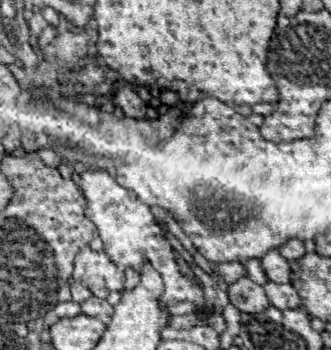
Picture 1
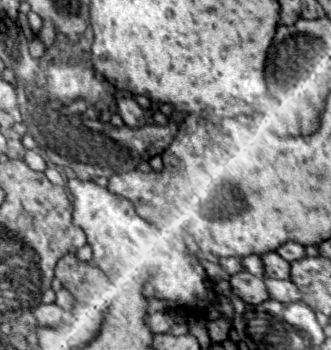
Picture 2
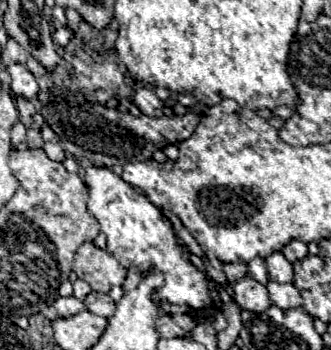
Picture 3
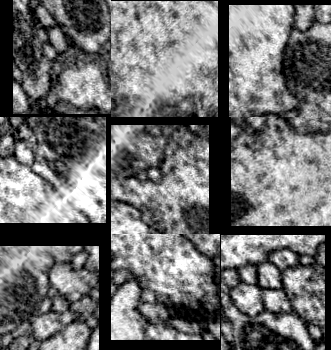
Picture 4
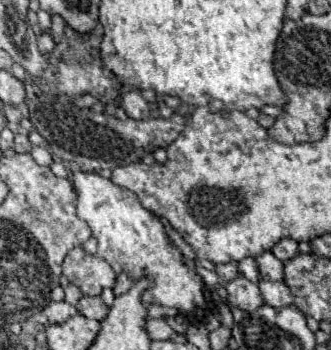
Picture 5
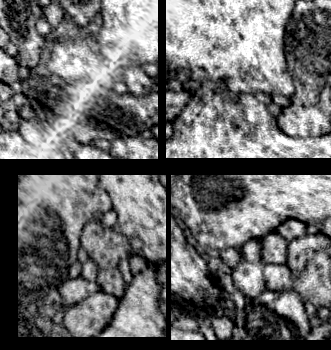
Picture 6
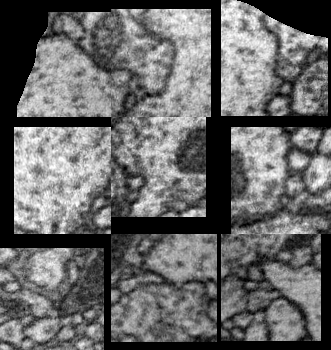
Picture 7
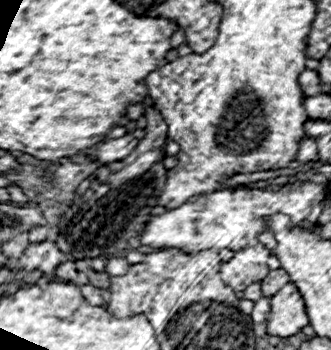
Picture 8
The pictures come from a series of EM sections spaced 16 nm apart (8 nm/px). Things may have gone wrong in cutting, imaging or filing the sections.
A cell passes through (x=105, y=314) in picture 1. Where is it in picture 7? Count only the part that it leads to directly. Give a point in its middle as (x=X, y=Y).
(x=261, y=298)

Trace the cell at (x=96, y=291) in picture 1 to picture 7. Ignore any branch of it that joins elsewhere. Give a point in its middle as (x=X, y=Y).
(x=230, y=298)

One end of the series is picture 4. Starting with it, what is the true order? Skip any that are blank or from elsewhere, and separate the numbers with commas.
4, 7, 6, 2, 5, 3, 8, 1

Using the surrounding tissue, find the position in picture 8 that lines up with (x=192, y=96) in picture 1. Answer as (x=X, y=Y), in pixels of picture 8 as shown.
(x=141, y=91)

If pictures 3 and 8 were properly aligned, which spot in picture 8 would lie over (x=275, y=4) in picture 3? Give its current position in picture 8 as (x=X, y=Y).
(x=68, y=2)

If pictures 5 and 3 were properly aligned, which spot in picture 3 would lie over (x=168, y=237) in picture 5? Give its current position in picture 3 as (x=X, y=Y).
(x=178, y=236)

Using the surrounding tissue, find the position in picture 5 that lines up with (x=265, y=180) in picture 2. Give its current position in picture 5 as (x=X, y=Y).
(x=265, y=182)

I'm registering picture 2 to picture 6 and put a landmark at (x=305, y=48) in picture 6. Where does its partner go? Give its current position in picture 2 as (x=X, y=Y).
(x=286, y=72)

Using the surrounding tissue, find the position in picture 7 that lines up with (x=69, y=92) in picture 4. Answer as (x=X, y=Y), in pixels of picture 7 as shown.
(x=51, y=281)

